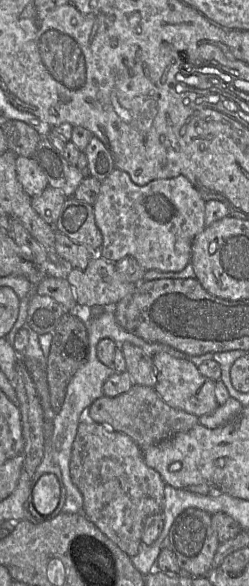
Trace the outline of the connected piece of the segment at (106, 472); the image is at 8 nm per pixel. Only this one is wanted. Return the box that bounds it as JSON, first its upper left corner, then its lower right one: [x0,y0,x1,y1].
[70,417,165,558]

